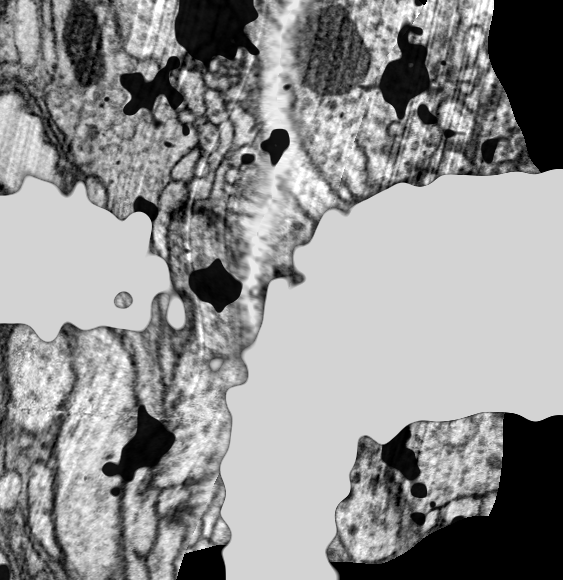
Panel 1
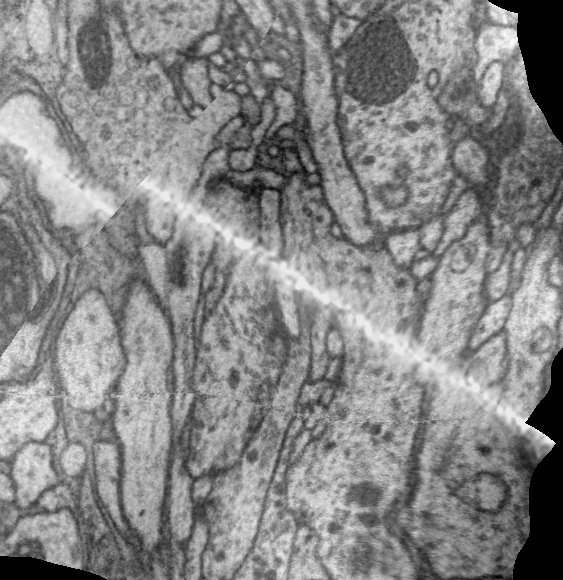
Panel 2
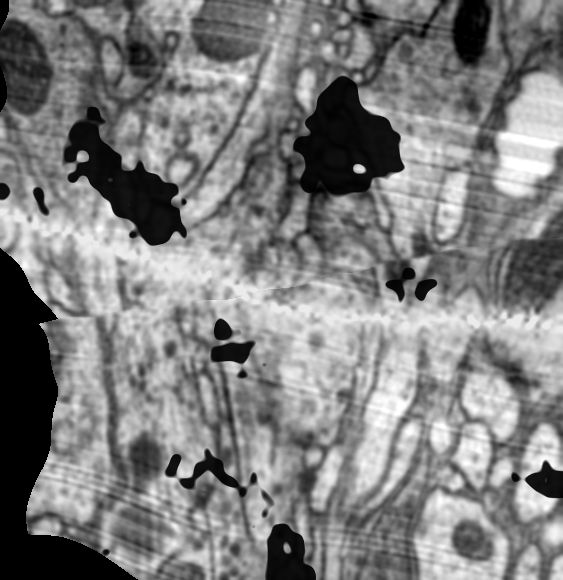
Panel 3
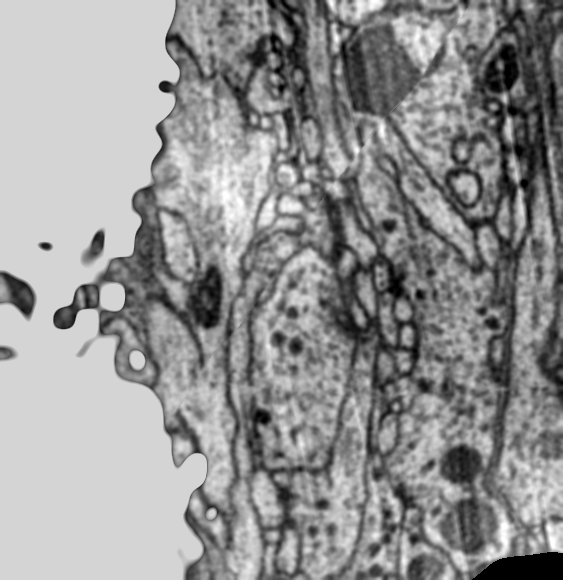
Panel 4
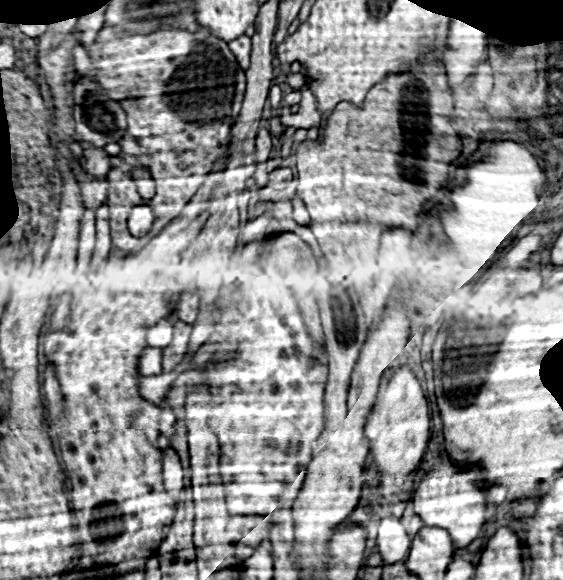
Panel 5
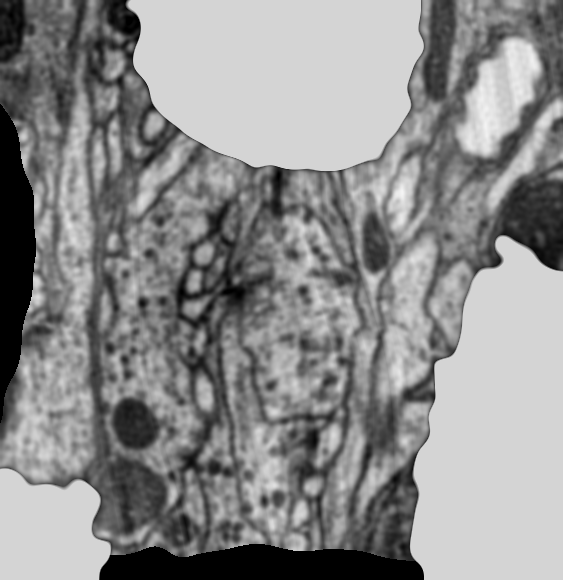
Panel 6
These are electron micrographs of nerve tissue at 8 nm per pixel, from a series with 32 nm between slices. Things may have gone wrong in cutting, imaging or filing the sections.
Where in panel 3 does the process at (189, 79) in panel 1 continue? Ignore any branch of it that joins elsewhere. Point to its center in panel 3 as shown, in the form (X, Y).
(362, 49)

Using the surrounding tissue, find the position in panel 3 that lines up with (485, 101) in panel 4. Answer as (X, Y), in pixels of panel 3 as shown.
(158, 86)

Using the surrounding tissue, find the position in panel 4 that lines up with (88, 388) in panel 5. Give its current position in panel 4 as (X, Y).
(463, 357)

